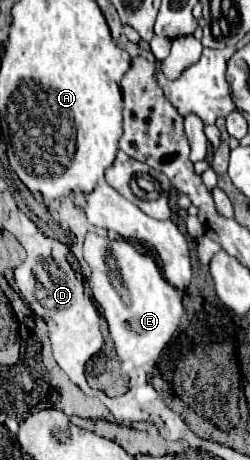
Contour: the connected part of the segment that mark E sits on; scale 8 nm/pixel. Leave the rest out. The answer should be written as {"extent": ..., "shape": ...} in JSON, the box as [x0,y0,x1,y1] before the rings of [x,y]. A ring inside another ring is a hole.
{"extent":[85,233,183,367],"shape":[[[89,233],[85,239],[85,261],[93,271],[89,283],[93,299],[109,323],[109,335],[115,343],[117,357],[135,367],[155,365],[163,347],[181,323],[183,293],[161,277],[154,258],[135,251],[133,243],[128,240],[109,241],[107,237]],[[117,281],[123,283],[127,293],[117,293]]]}

